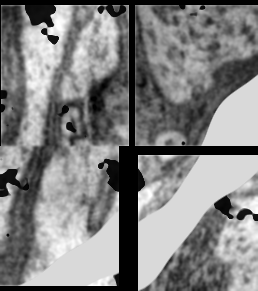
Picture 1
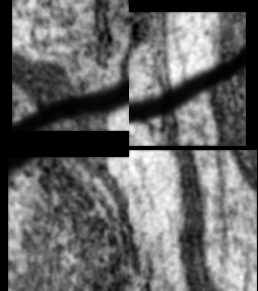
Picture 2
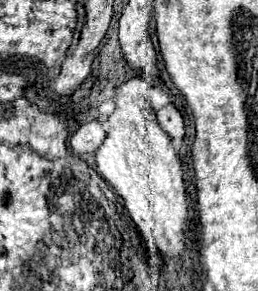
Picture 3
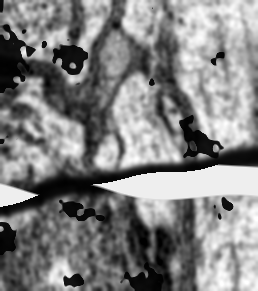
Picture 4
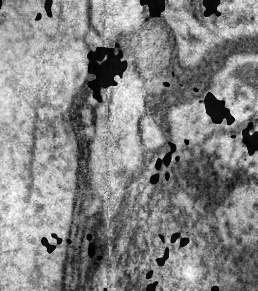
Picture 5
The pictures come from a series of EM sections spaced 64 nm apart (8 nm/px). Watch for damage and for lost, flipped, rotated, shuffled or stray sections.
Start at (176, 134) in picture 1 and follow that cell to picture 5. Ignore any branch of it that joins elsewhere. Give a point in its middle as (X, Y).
(151, 138)

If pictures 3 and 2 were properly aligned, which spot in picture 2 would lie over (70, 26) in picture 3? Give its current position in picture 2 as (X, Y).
(89, 32)

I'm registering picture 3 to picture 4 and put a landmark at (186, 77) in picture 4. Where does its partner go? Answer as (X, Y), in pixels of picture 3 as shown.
(181, 75)

